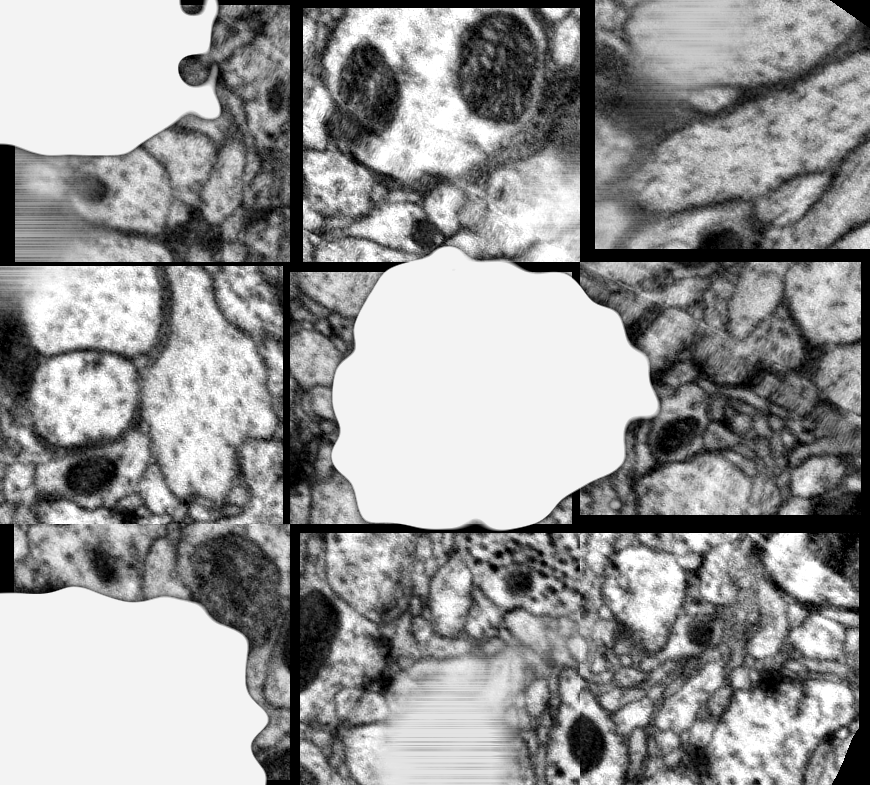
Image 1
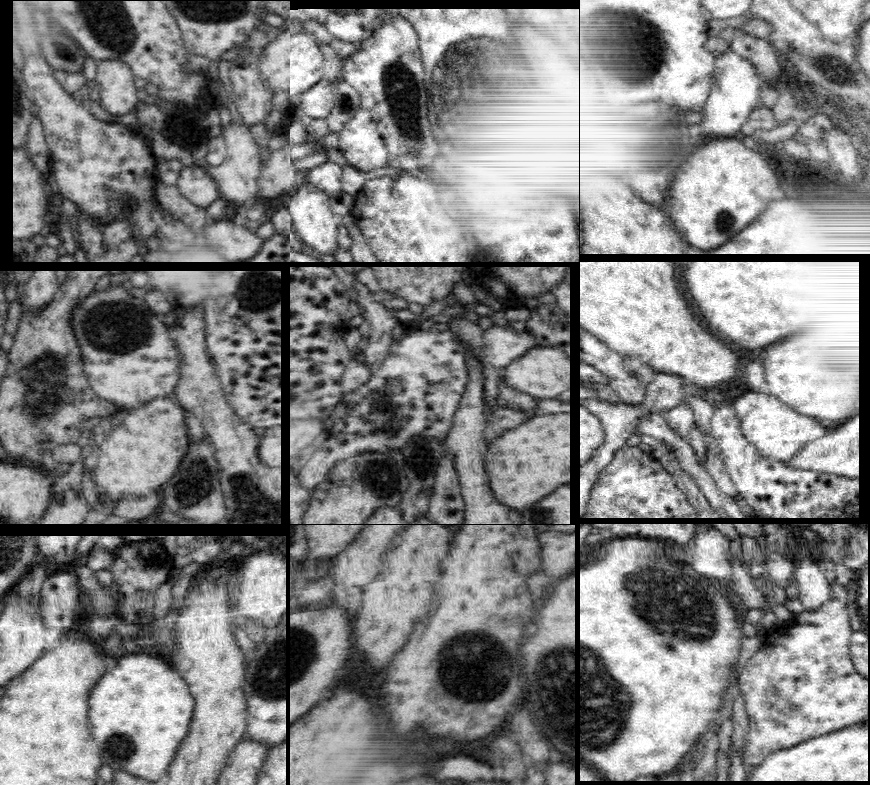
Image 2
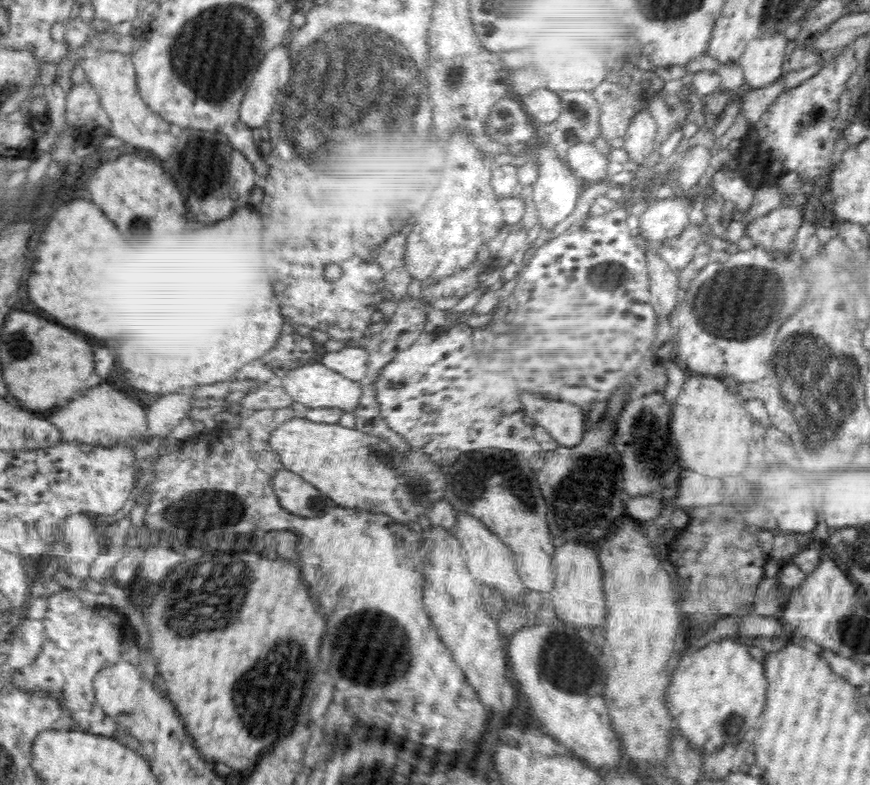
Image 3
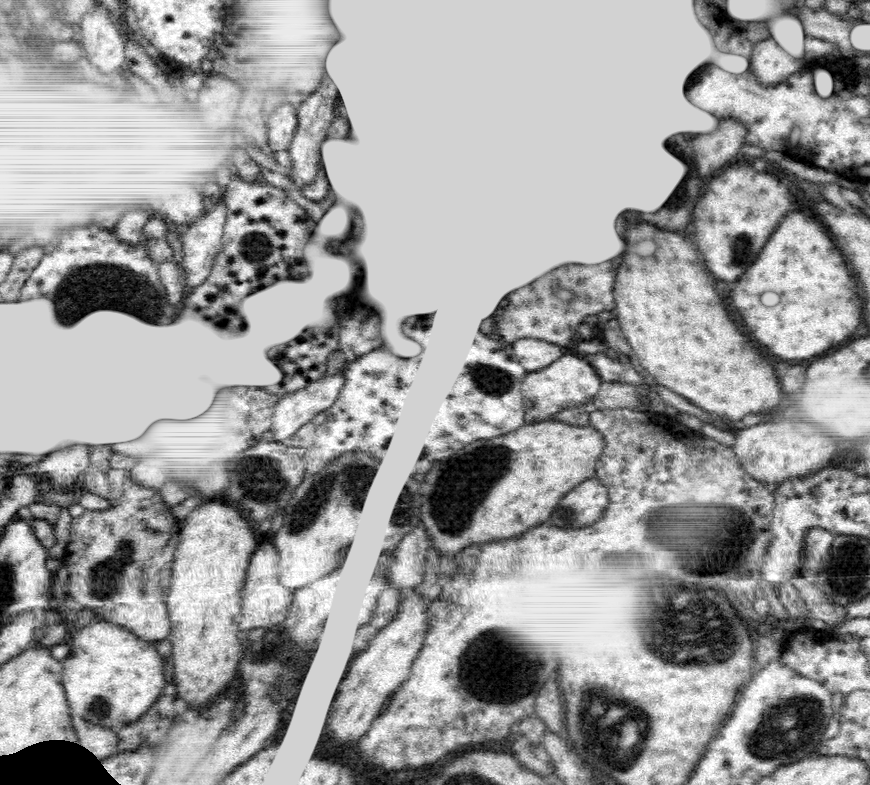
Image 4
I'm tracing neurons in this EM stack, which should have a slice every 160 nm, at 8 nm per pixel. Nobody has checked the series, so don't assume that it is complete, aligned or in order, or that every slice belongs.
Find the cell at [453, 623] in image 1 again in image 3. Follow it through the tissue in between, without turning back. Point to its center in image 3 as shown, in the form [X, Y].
[557, 190]

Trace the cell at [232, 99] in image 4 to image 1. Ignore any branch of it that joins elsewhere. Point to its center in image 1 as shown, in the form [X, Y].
[507, 670]

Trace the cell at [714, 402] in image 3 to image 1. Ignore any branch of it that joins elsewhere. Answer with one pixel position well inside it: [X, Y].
[698, 495]

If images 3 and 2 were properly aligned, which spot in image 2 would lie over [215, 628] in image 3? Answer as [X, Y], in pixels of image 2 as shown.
[657, 642]

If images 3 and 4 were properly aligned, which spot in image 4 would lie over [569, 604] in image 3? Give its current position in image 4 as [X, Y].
[270, 595]

